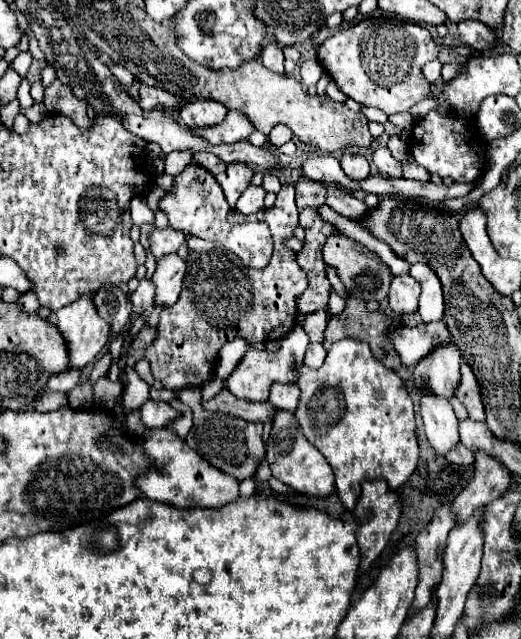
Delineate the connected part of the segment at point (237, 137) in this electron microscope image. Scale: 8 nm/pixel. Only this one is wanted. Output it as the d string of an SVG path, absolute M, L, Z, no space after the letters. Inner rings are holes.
M228 111L226 119L220 125L216 125L212 129L204 129L204 133L200 133L200 137L210 141L212 145L220 145L220 143L244 141L250 137L252 131L256 131L256 129L244 113Z

